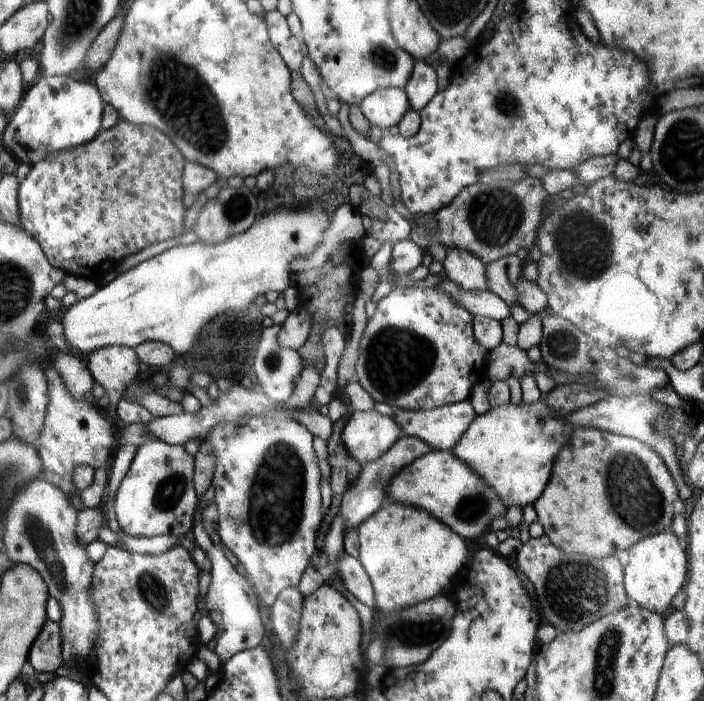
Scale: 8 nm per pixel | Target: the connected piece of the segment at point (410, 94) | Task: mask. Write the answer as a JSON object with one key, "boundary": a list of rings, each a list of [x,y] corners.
{"boundary":[[[423,60],[415,62],[415,70],[411,80],[407,80],[407,88],[403,88],[407,94],[409,110],[421,112],[421,108],[437,94],[437,74],[435,64],[427,64]]]}

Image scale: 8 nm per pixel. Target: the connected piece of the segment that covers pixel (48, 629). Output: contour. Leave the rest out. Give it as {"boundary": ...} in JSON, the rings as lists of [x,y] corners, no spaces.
{"boundary":[[[47,620],[43,632],[39,634],[39,640],[35,640],[29,652],[29,664],[37,674],[57,676],[59,666],[65,662],[63,648],[65,648],[65,638],[63,638],[61,624]]]}

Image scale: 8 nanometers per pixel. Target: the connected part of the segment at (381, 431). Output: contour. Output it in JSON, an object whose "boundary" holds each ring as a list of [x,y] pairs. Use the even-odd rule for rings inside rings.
{"boundary":[[[375,410],[353,412],[341,430],[341,442],[347,454],[361,466],[389,452],[401,434],[403,430],[389,416],[381,416]]]}

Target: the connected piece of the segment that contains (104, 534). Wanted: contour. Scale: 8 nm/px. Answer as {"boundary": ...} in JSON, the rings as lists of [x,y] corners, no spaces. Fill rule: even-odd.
{"boundary":[[[105,526],[99,532],[99,540],[103,540],[107,546],[123,548],[131,554],[143,554],[143,556],[161,556],[181,544],[181,538],[177,536],[153,536],[153,538],[133,538],[129,534],[117,536],[109,530],[109,526]]]}

